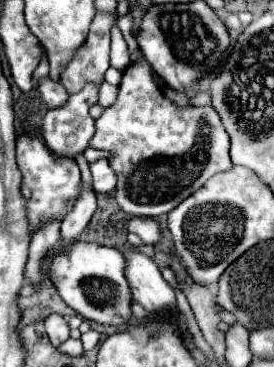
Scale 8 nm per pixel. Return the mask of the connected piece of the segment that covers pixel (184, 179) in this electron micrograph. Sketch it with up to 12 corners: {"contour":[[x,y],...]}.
{"contour":[[123,72],[91,146],[129,216],[171,212],[229,170],[211,106]]}

